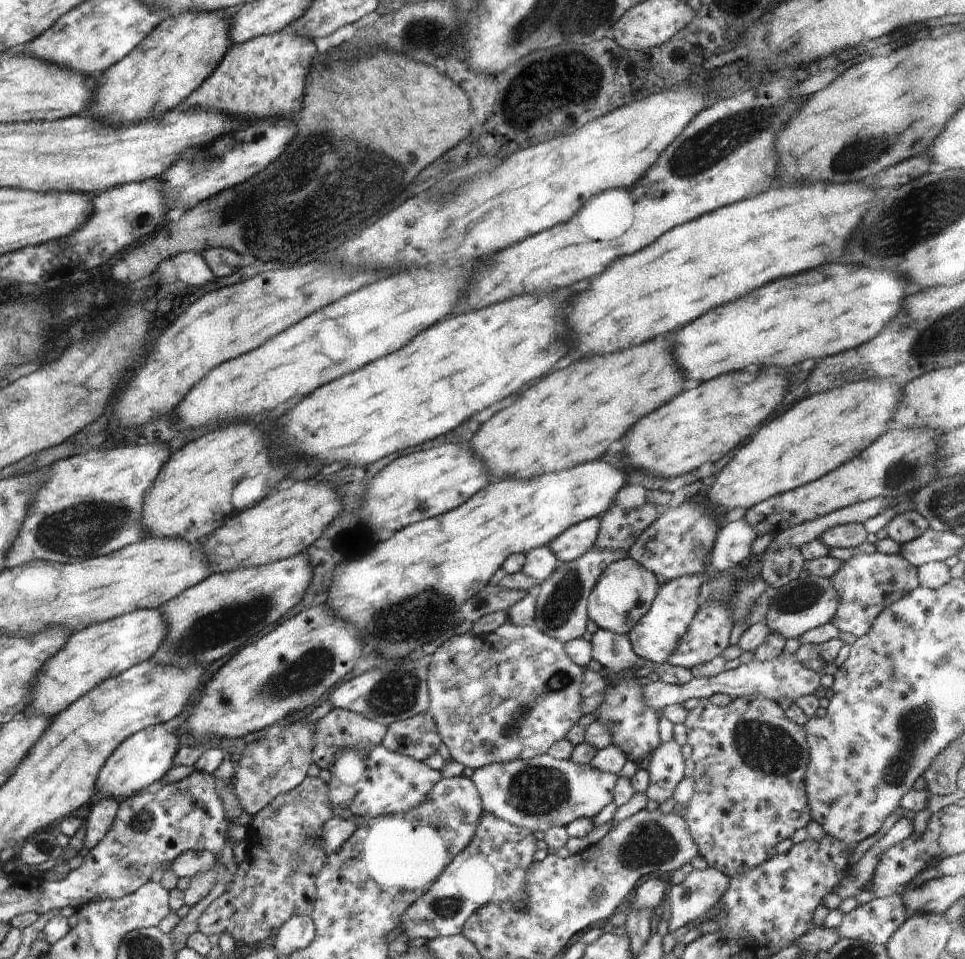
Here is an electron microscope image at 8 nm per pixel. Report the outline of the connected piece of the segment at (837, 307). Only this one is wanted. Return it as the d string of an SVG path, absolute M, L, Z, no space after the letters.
M822 264L810 272L768 282L750 294L744 294L726 306L712 308L704 316L686 324L674 336L674 358L683 370L685 380L703 383L714 376L748 368L750 364L792 366L808 358L818 360L837 355L872 340L898 312L904 289L904 278L886 270L870 270L852 264Z

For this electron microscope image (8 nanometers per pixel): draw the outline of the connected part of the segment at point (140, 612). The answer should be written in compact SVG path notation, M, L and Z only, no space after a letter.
M136 609L121 617L73 631L69 636L70 642L49 658L50 662L46 662L38 678L34 677L34 702L24 712L52 720L102 681L152 659L167 630L167 622L160 609Z

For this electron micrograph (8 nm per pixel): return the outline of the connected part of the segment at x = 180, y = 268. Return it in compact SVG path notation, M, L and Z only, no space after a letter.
M194 251L178 253L172 257L172 264L176 268L177 278L192 286L202 286L215 278L208 265Z

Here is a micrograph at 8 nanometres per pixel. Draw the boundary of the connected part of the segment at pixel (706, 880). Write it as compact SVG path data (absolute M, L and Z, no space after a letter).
M714 867L694 869L683 882L669 886L665 898L671 910L669 932L678 931L691 920L704 916L721 900L728 886L729 878Z

